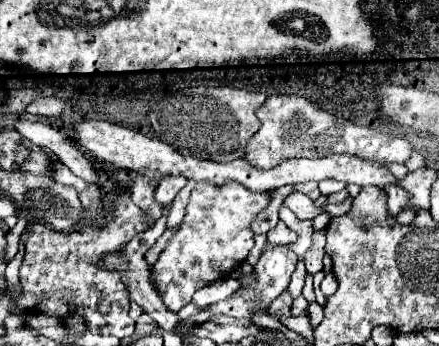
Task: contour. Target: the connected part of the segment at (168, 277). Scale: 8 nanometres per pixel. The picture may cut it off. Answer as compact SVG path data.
M235 180L221 186L199 182L193 188L179 232L169 240L167 248L161 252L159 260L153 266L159 294L169 310L181 310L191 302L193 294L199 288L227 278L233 268L247 258L249 250L255 244L251 222L259 212L267 208L271 198L271 192L257 194Z

